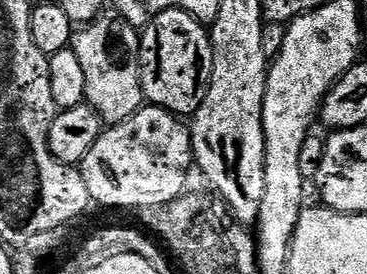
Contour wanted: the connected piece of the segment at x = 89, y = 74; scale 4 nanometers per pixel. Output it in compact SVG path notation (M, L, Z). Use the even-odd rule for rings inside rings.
M100 16L92 22L80 25L71 35L70 50L77 52L77 60L85 71L85 102L92 110L99 113L104 123L124 122L142 110L145 105L141 88L141 72L139 71L140 31L133 24L118 16Z

